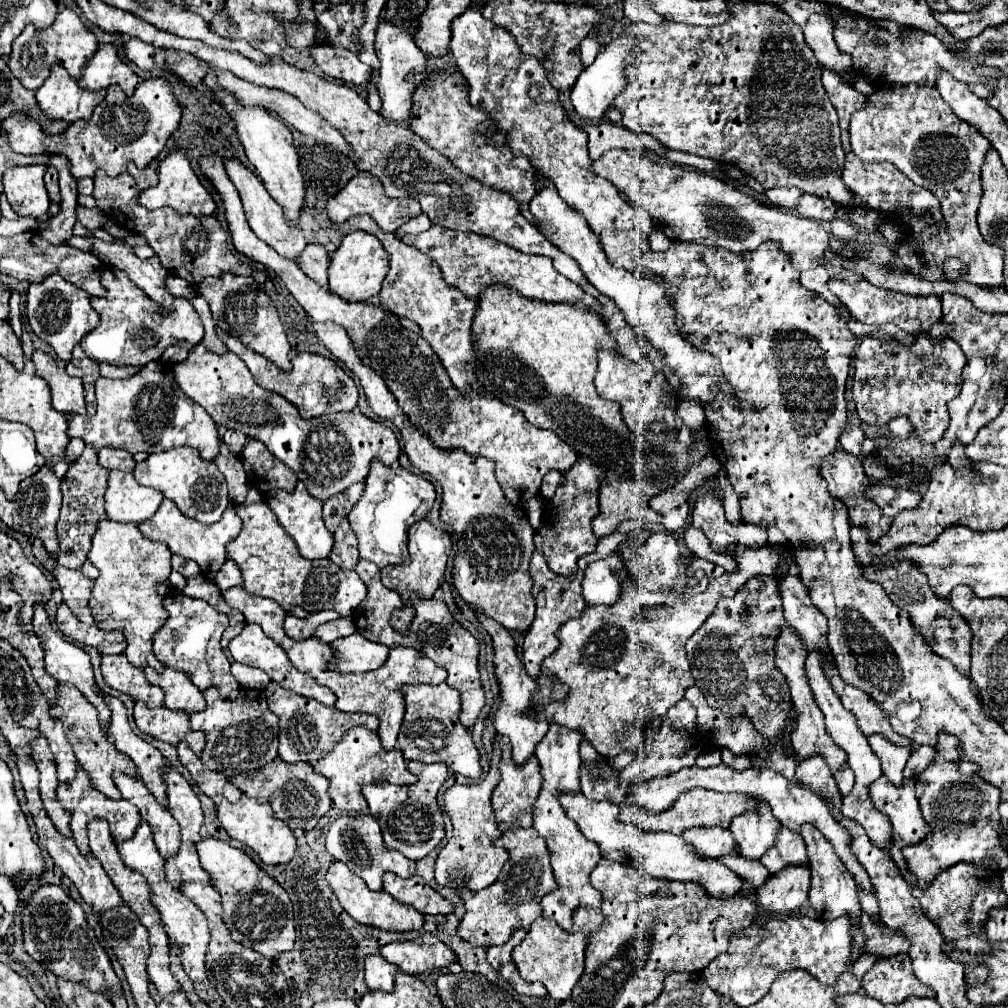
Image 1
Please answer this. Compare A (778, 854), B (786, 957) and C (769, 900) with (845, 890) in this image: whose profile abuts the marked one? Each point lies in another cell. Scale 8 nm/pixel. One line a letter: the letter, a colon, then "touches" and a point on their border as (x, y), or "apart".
A: touches (806, 850)
B: touches (836, 918)
C: touches (810, 884)

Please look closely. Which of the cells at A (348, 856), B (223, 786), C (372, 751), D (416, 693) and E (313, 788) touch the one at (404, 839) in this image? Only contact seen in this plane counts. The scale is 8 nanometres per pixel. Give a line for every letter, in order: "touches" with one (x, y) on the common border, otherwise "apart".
A: touches (383, 839)
B: apart
C: touches (371, 782)
D: touches (429, 763)
E: apart

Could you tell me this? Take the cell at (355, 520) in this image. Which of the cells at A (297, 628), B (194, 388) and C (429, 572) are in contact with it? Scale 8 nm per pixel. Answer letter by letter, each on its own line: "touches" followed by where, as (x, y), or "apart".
A: apart
B: touches (370, 465)
C: touches (406, 547)

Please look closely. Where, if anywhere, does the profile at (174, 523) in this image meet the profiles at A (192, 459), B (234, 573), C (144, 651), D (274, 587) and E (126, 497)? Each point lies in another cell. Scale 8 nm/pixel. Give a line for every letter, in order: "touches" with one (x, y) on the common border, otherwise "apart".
A: touches (192, 518)
B: touches (219, 570)
C: touches (154, 540)
D: touches (237, 535)
E: touches (153, 513)

